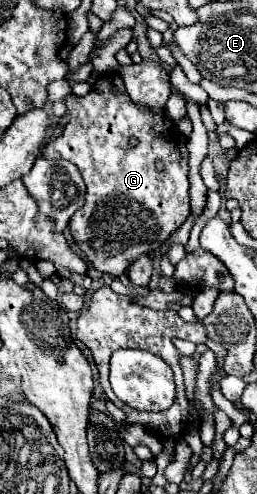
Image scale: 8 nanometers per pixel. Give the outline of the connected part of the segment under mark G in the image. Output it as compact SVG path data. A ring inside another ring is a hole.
M104 72L98 76L96 84L90 88L86 96L68 94L66 98L70 122L64 126L62 136L52 138L44 148L44 158L64 158L74 162L82 178L86 182L86 204L74 218L70 218L70 232L86 258L94 264L98 272L110 276L122 276L130 262L138 258L138 254L154 252L160 244L180 226L190 214L190 198L188 198L188 150L186 136L182 136L174 122L158 118L142 110L140 106L132 106L130 96L124 90L124 82L118 72ZM136 136L140 140L138 146L128 146L128 138ZM162 160L164 170L158 172L154 162Z

